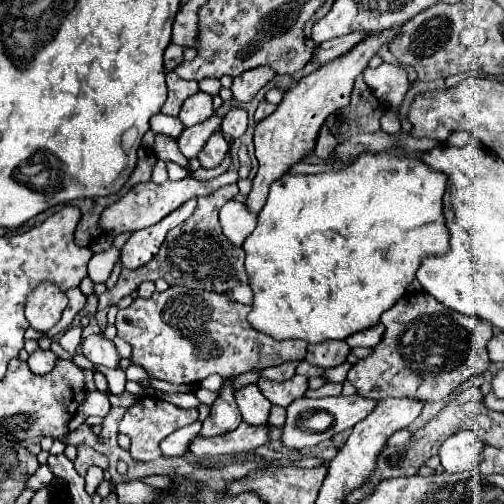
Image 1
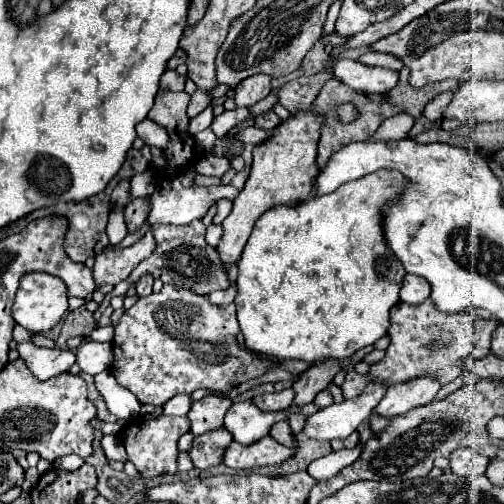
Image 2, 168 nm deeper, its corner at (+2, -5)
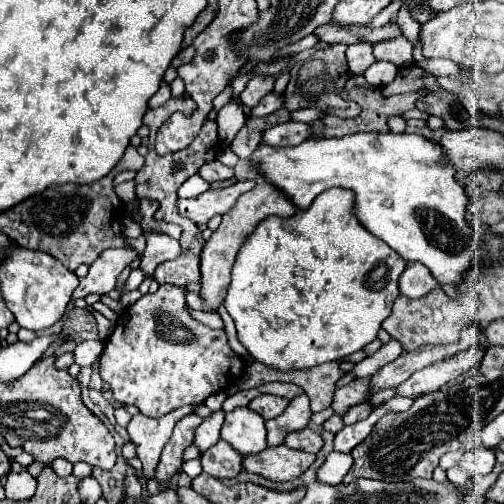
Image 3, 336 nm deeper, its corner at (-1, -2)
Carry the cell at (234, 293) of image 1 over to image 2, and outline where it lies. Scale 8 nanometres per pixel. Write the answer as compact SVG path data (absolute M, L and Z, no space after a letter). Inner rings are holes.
M228 287L228 289L212 291L212 293L208 295L208 299L210 299L214 305L230 305L230 303L234 303L234 295L236 295L236 287Z

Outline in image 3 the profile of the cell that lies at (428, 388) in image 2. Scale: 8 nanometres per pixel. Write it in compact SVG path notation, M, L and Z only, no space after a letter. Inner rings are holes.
M477 342L469 350L459 352L453 358L447 358L443 362L431 364L423 370L415 372L409 380L405 380L403 384L397 386L397 396L417 398L417 396L435 392L441 386L445 386L447 382L451 382L457 376L461 376L463 372L467 372L471 366L481 364L483 356L485 356L485 346L481 342Z

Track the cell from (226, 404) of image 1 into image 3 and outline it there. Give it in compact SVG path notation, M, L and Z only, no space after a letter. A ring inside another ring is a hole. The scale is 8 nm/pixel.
M219 440L201 456L203 472L215 476L217 480L231 480L243 472L243 456L235 452L225 440Z

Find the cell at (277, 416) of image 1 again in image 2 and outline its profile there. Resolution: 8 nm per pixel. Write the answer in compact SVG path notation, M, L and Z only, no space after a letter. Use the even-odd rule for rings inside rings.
M288 421L276 423L276 425L270 429L270 437L274 437L278 443L282 443L282 445L286 445L286 447L294 447L294 437L292 437L292 433L290 433Z

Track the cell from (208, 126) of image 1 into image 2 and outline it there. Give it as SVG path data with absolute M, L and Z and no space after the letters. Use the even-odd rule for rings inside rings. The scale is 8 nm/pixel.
M234 109L234 111L224 111L222 115L214 117L212 121L212 129L216 133L216 137L224 137L228 133L228 129L232 129L234 125L238 125L240 121L244 121L250 115L248 109Z

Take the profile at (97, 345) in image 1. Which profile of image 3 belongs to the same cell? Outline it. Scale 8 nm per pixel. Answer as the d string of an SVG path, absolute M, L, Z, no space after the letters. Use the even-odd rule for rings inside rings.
M85 340L75 348L75 362L79 366L91 366L103 352L103 344L99 340Z

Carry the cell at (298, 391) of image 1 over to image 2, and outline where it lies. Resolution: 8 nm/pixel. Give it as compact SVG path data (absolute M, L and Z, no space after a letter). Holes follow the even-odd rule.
M288 387L284 391L278 393L266 393L266 395L258 395L252 399L262 411L280 411L286 409L294 403L294 389Z

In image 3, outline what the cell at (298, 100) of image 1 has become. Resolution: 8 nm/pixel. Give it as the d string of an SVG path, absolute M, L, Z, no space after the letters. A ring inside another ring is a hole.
M261 176L257 178L257 186L253 188L253 192L247 192L239 198L237 206L231 208L225 216L221 226L213 232L213 236L209 238L209 242L203 246L201 252L201 300L203 300L203 310L205 312L217 312L225 294L227 294L227 284L229 284L229 276L231 276L231 266L235 262L237 252L241 250L241 246L245 244L247 236L253 234L253 230L257 228L259 222L263 222L269 216L279 216L279 218L289 218L297 212L297 208L293 206L293 202L285 200L285 196L267 180L263 180Z

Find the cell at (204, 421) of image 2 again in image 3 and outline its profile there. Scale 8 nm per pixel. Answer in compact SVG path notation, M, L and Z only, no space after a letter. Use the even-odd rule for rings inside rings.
M213 412L209 418L203 420L203 424L197 428L195 432L195 440L193 440L193 446L199 448L199 452L205 452L207 448L211 448L213 444L217 444L219 440L219 430L223 426L223 418L225 418L225 412Z

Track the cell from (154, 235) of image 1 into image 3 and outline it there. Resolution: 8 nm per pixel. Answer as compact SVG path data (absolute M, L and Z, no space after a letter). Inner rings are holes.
M109 248L99 254L99 258L89 266L89 274L81 278L79 286L73 292L71 302L85 298L87 294L107 294L115 288L117 276L121 270L135 260L137 252L133 248Z

